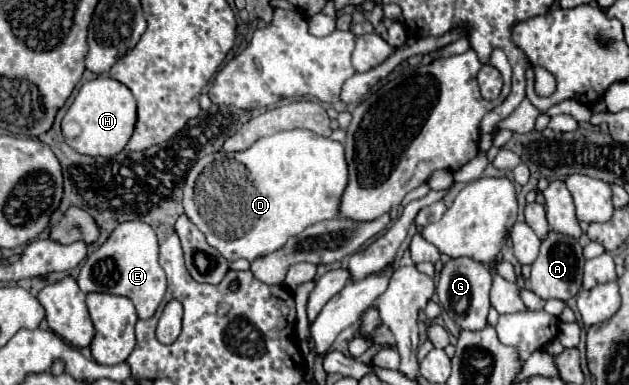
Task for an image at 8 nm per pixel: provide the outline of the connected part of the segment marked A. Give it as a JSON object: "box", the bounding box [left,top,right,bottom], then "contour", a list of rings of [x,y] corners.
{"box":[529,232,585,302],"contour":[[[549,232],[549,236],[541,242],[541,252],[539,252],[537,260],[531,264],[529,286],[543,300],[557,298],[557,300],[565,302],[571,296],[577,296],[581,290],[583,264],[585,264],[585,258],[583,258],[583,248],[581,248],[579,240],[565,236],[565,234]]]}

